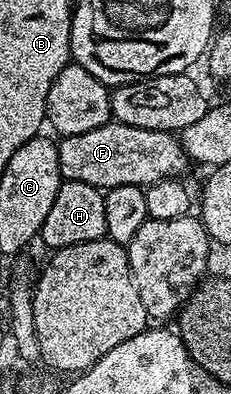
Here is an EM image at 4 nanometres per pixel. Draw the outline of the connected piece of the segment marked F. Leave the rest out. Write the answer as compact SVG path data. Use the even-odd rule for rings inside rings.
M113 119L102 127L94 127L94 131L60 137L58 163L64 181L90 183L96 189L107 191L123 185L147 187L167 177L179 178L190 160L175 132L130 127Z

